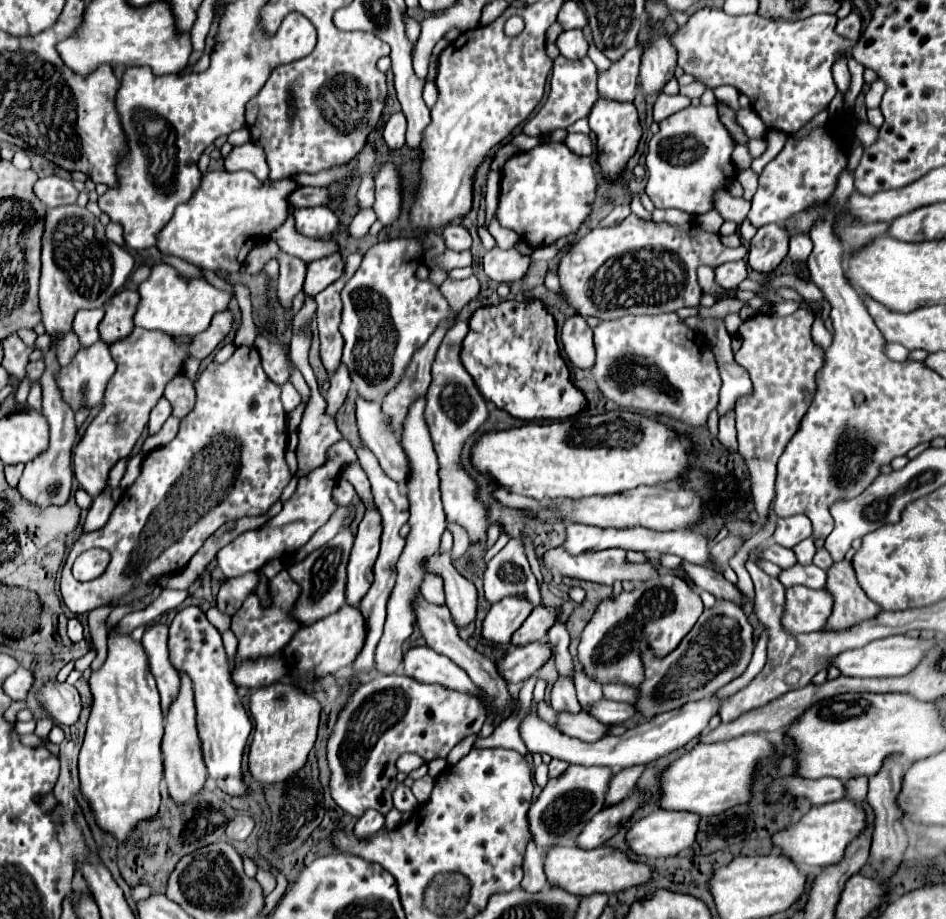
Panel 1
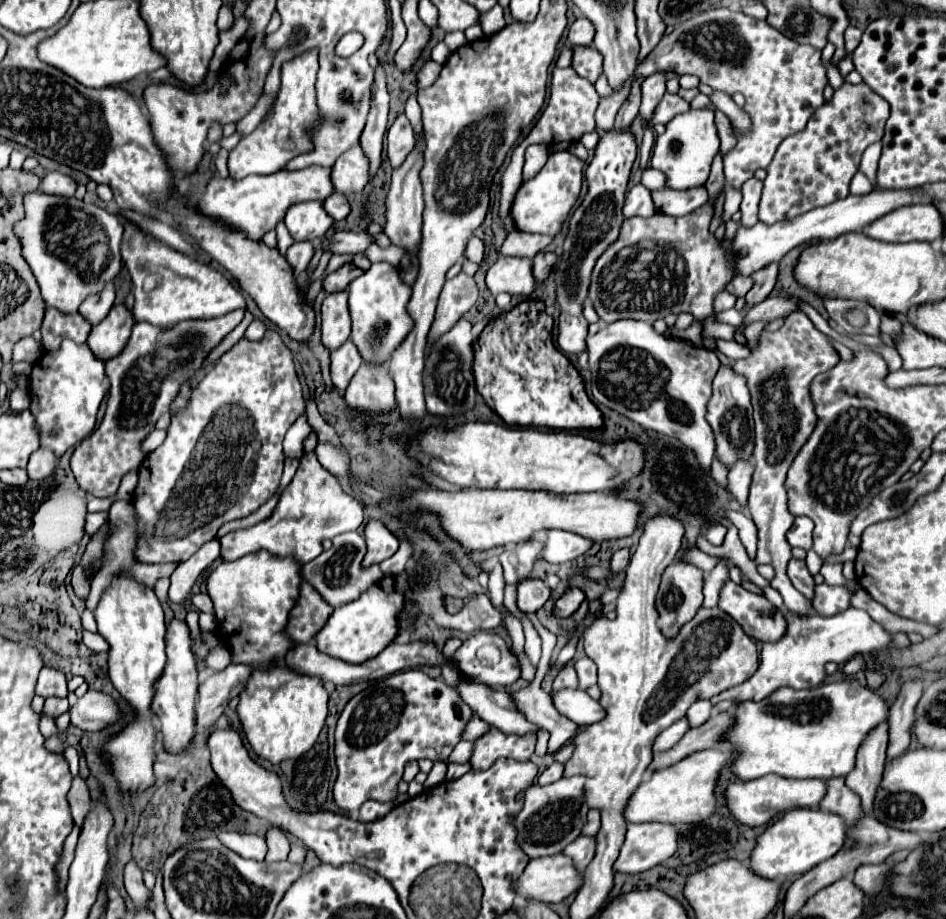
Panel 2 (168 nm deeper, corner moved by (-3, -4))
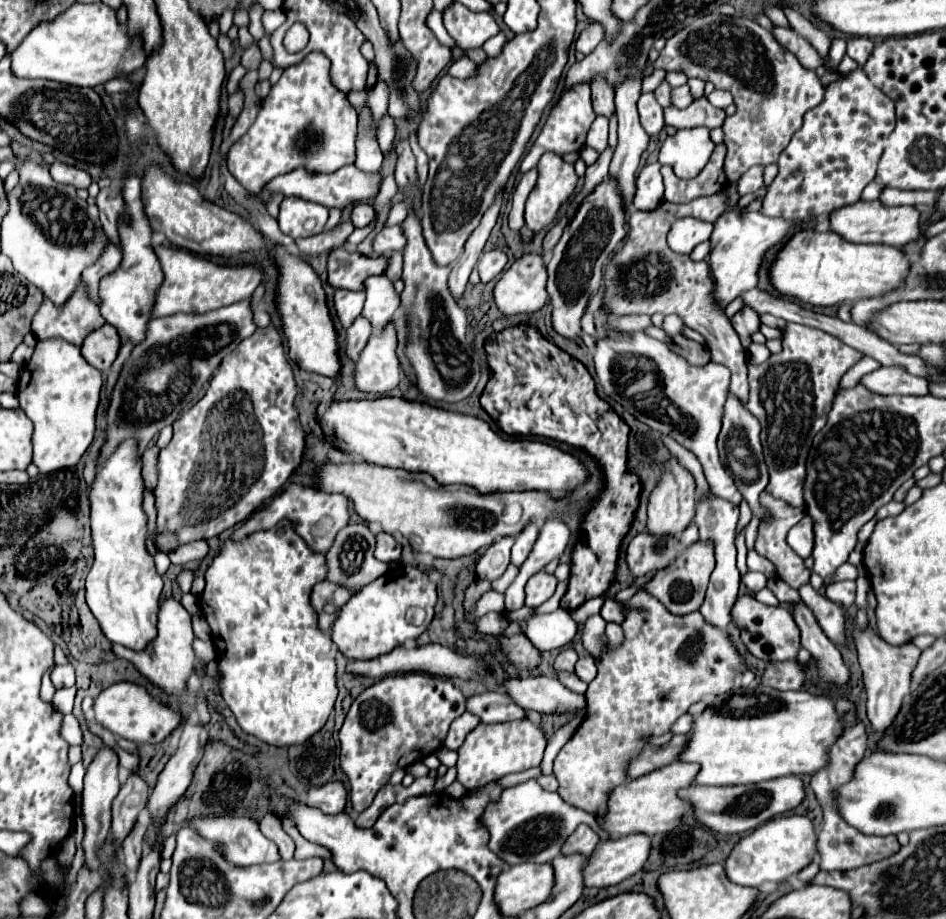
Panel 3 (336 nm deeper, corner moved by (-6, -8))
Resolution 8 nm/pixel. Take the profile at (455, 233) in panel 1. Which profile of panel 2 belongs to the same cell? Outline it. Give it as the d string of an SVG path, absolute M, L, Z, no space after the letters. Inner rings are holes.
M471 237L471 241L467 243L467 249L465 249L465 257L473 263L481 263L483 261L483 255L485 255L485 247L483 247L483 241L479 237Z

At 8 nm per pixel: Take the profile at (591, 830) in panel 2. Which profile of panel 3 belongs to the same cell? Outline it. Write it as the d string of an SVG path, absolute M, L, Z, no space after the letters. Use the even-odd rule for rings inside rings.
M580 825L580 827L566 839L566 847L562 847L562 853L564 853L564 855L570 855L570 853L576 853L576 851L578 851L578 853L588 855L588 853L592 853L592 851L596 849L598 841L600 841L600 835L598 835L592 827Z

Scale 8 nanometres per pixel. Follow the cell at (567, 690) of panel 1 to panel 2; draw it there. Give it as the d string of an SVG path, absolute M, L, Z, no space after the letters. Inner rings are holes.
M563 665L553 681L553 687L555 689L563 689L563 687L569 687L569 689L577 689L577 675L575 675L575 669L573 665Z

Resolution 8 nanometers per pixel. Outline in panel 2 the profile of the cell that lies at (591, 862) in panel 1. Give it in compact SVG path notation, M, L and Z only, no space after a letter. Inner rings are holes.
M537 857L527 863L527 869L515 881L515 893L525 901L561 903L567 895L579 891L581 875L575 871L569 857Z

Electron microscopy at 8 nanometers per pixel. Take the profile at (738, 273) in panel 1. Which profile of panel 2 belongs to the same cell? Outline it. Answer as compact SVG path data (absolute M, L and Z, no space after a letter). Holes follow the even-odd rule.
M735 275L735 277L731 279L731 283L727 285L727 291L729 291L729 293L733 293L735 297L743 297L743 295L751 289L751 283L753 283L753 279L751 279L751 277Z

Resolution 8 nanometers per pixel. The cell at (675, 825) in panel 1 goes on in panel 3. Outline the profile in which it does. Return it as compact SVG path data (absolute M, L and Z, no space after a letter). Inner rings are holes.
M630 833L620 839L600 841L598 847L594 849L594 853L590 853L590 857L588 857L588 865L584 869L584 885L586 887L616 885L616 883L632 877L634 873L642 871L646 861L650 859L650 853L652 853L652 837L646 833Z

